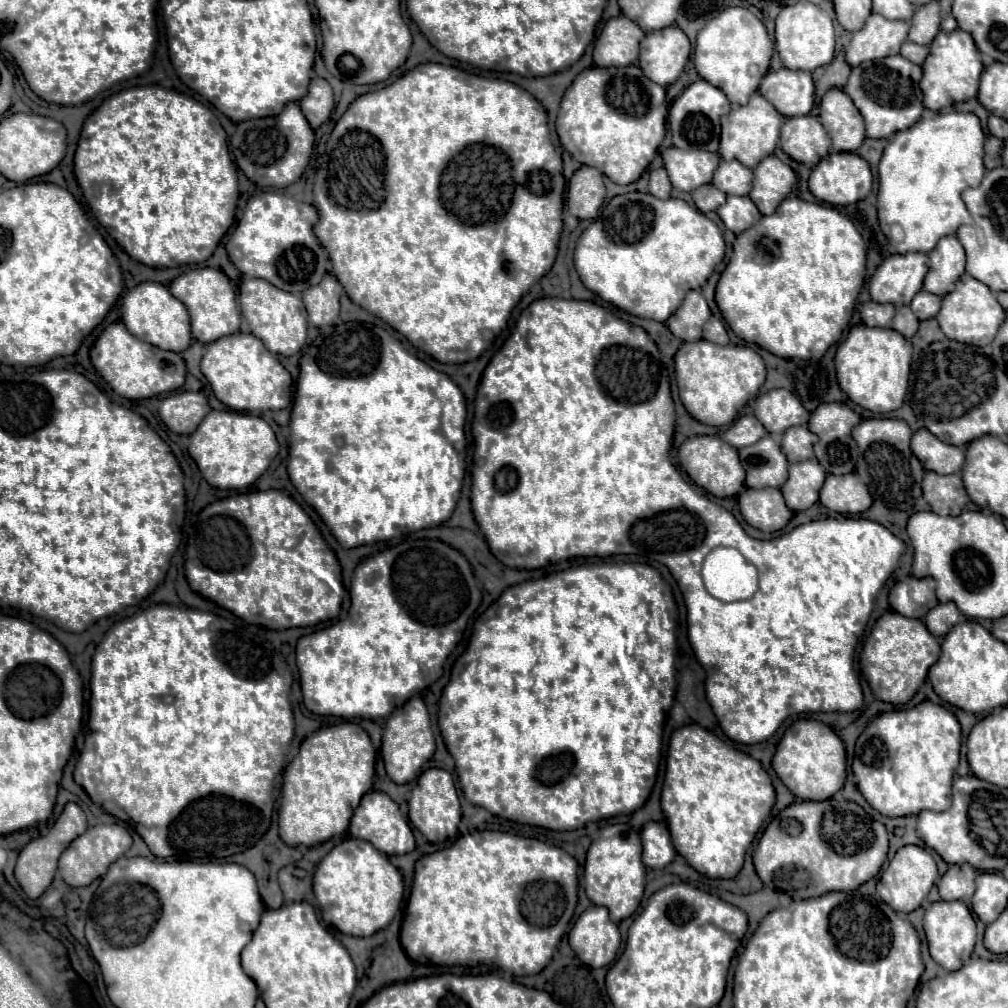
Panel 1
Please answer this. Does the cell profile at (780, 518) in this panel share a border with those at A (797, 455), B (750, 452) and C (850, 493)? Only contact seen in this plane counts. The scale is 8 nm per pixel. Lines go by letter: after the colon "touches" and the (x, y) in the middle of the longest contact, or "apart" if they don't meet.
A: apart
B: touches (762, 487)
C: apart

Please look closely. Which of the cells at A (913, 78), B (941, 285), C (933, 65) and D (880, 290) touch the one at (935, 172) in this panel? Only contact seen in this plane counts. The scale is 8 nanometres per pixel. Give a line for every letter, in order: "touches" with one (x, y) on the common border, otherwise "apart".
A: touches (907, 127)
B: touches (940, 239)
C: touches (943, 110)
D: touches (914, 251)

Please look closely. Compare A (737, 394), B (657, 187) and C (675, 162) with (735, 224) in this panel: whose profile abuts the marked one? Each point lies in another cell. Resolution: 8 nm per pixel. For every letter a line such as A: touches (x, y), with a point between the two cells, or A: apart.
A: apart
B: apart
C: apart

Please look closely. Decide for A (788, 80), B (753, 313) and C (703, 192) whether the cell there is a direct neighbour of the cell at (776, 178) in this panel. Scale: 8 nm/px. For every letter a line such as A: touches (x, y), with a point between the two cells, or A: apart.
A: apart
B: touches (778, 205)
C: apart

